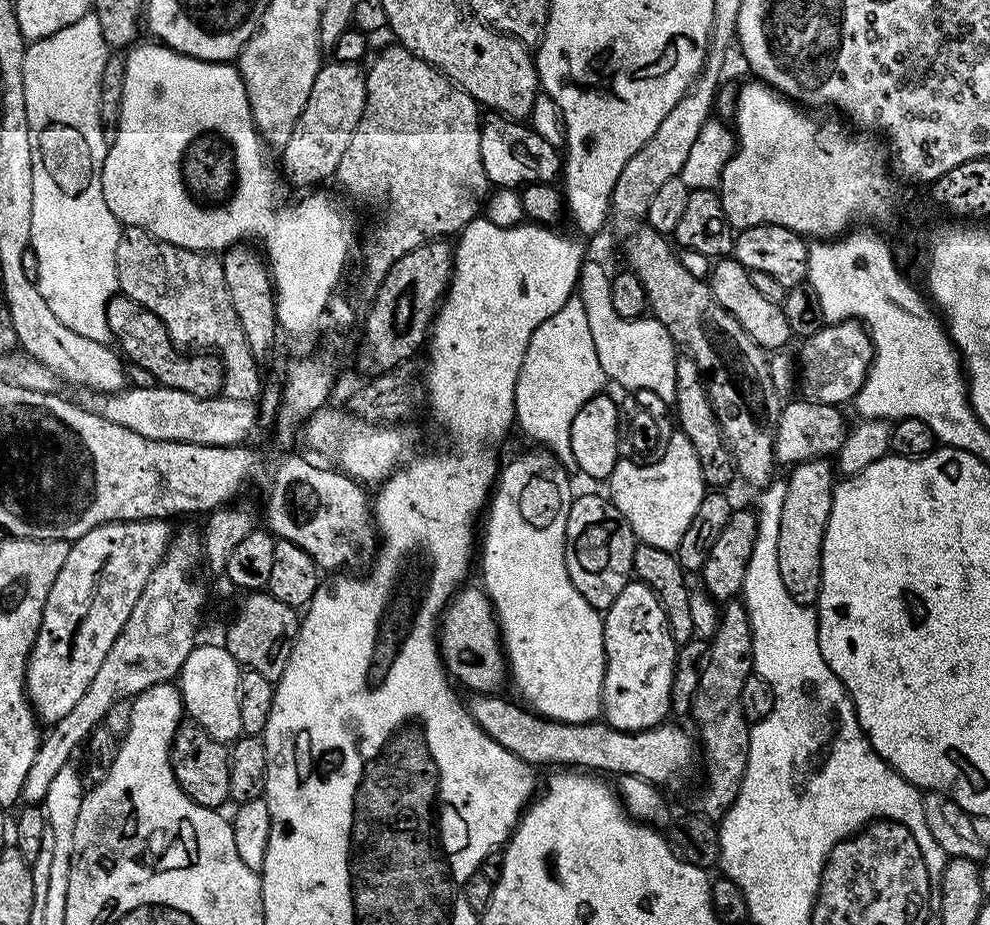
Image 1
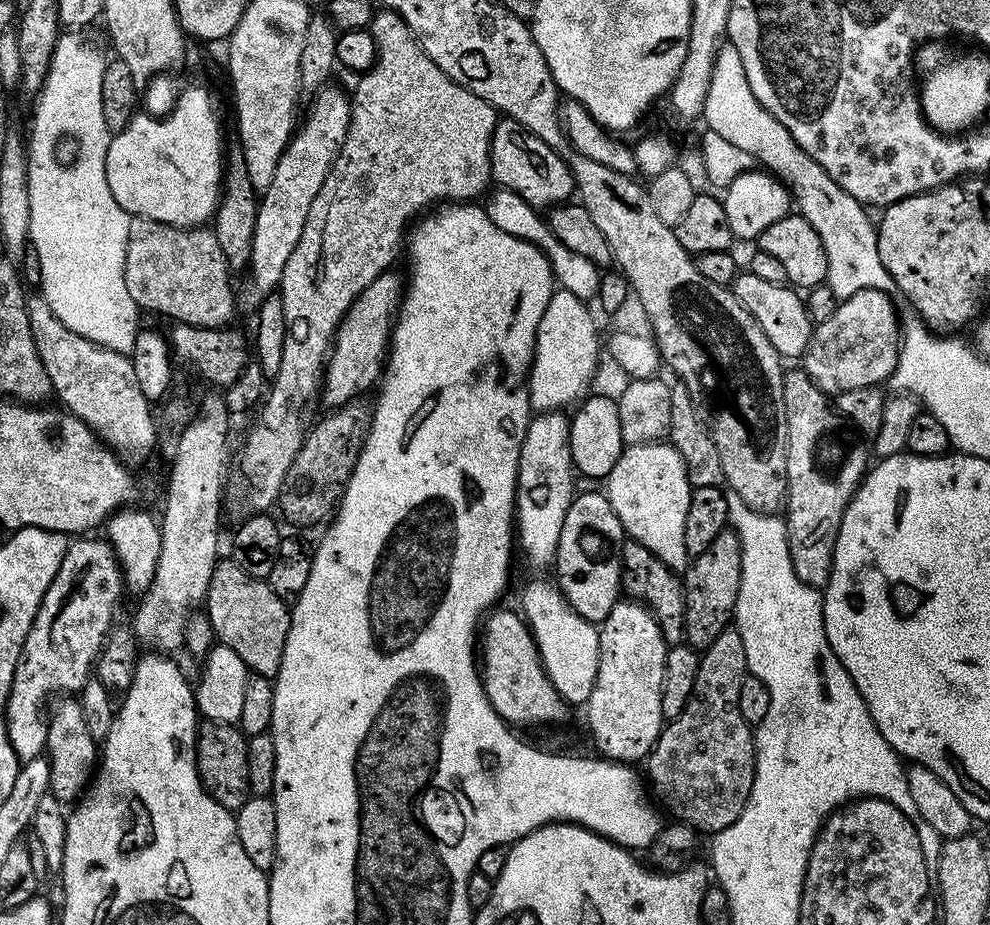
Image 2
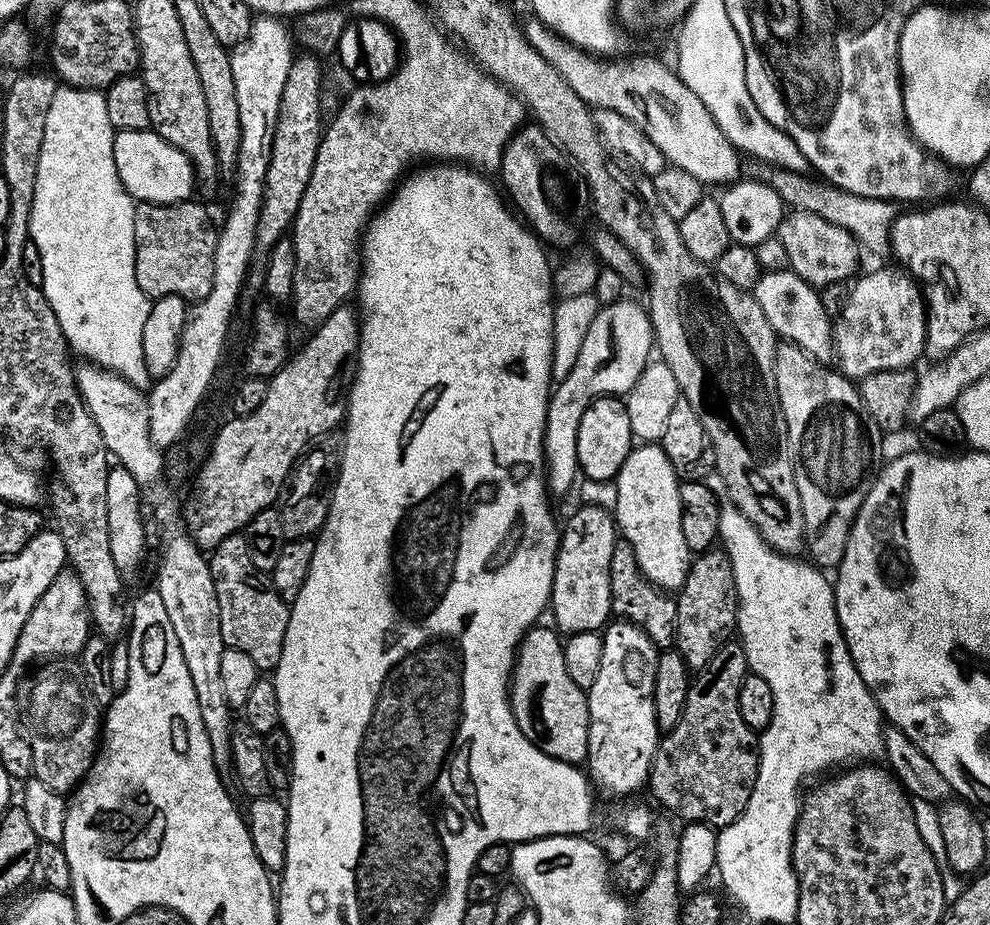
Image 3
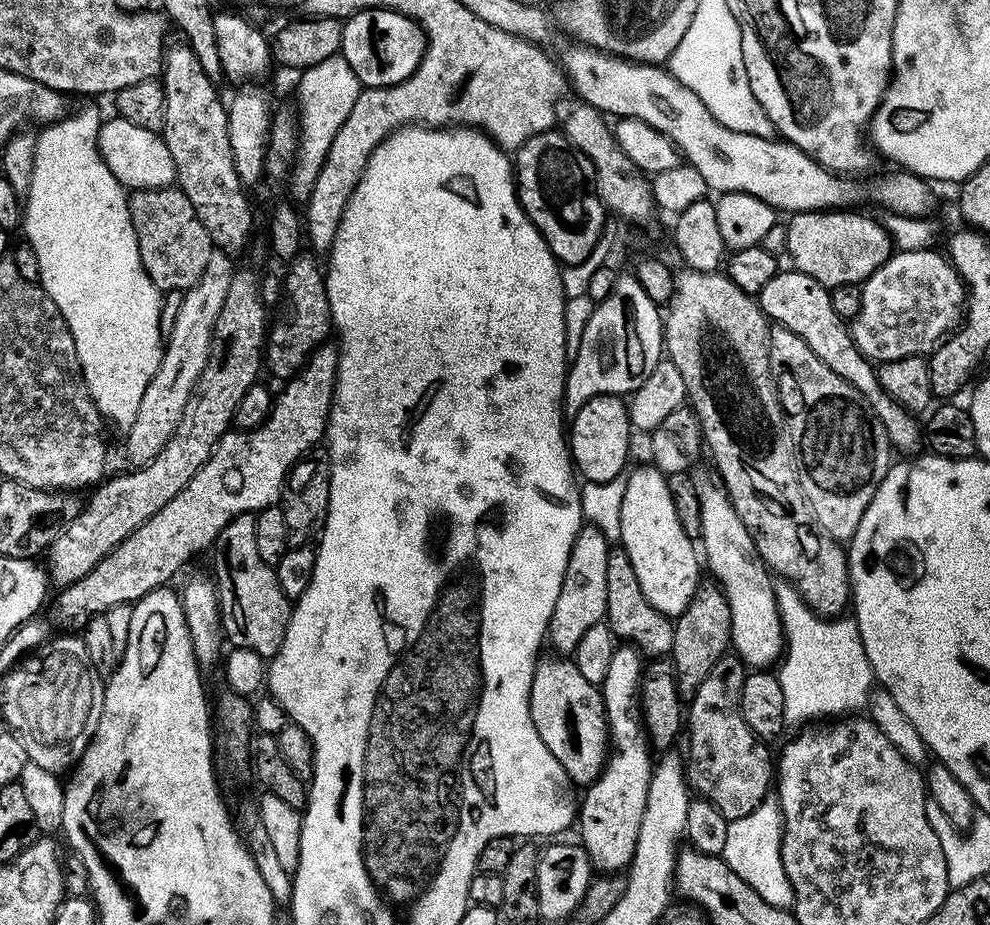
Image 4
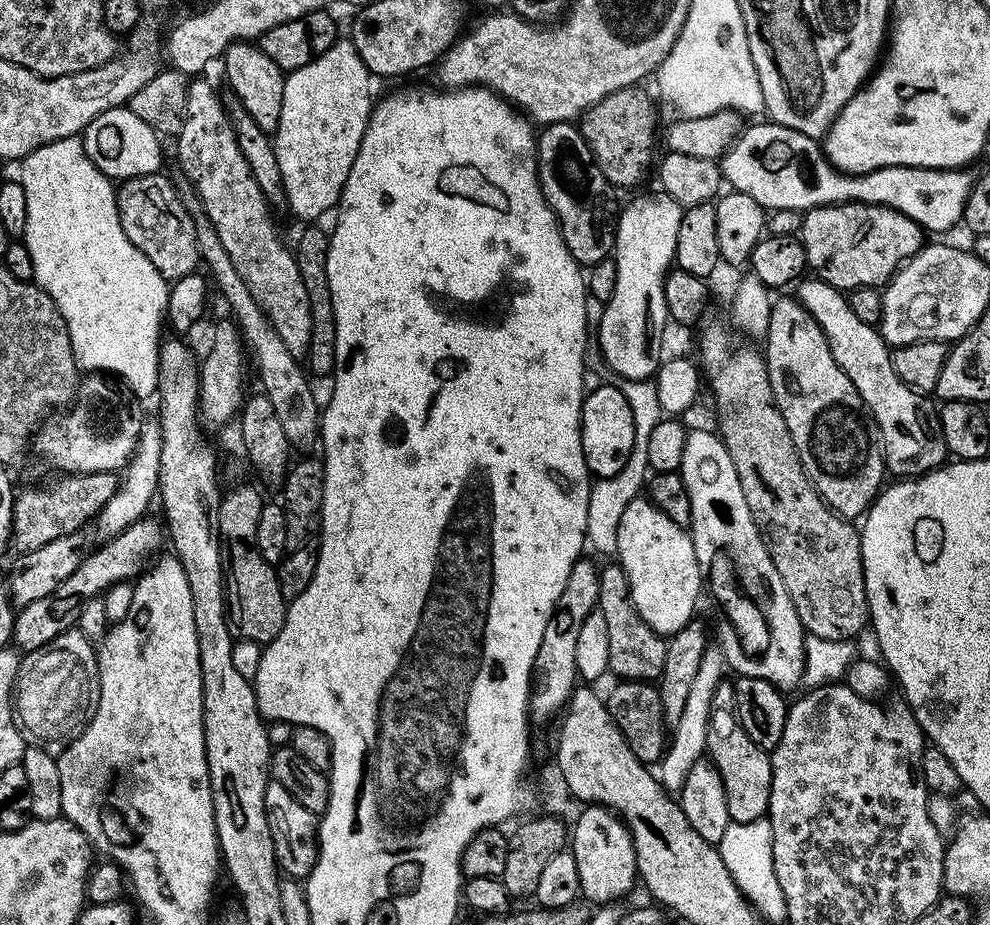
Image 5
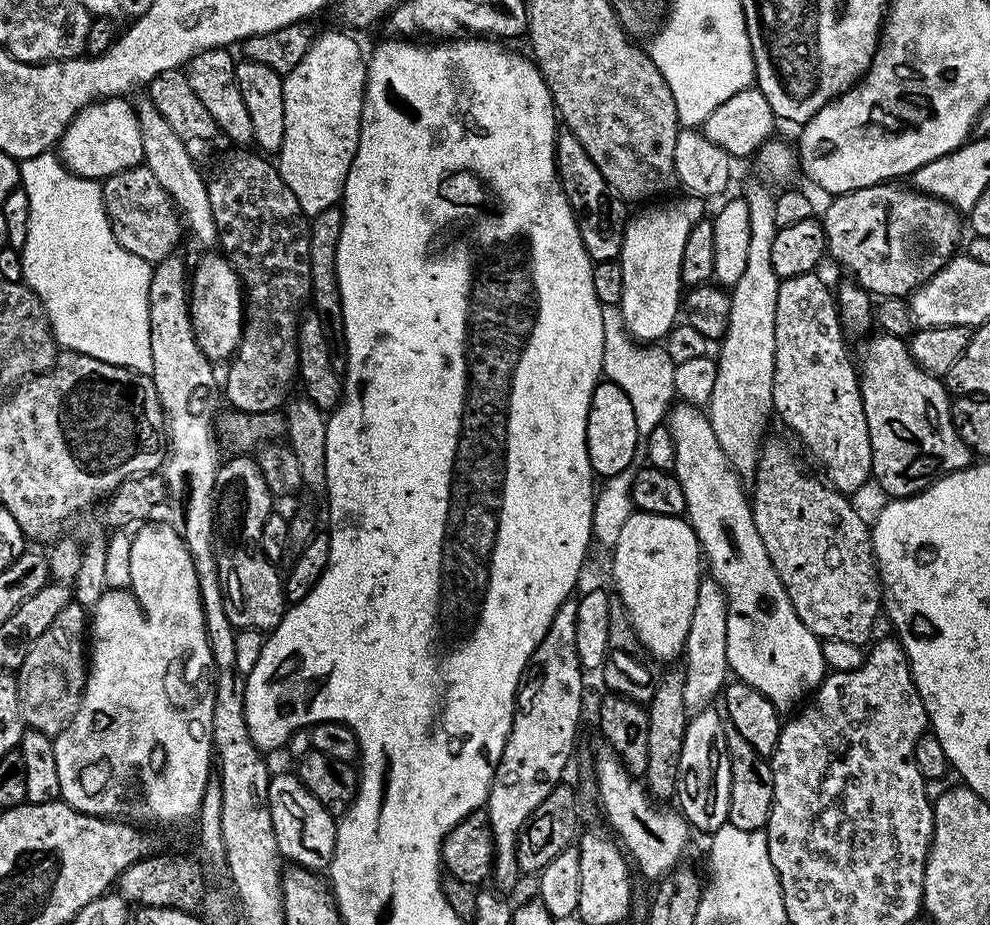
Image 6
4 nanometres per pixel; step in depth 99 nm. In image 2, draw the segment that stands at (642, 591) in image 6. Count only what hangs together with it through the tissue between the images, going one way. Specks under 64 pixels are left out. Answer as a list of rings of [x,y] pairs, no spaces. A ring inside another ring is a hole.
[[[668,442],[625,447],[618,462],[614,462],[614,470],[610,470],[606,484],[608,501],[614,506],[614,514],[618,514],[625,533],[642,542],[646,550],[654,550],[654,554],[676,573],[683,573],[690,563],[684,531],[693,486],[678,450]]]

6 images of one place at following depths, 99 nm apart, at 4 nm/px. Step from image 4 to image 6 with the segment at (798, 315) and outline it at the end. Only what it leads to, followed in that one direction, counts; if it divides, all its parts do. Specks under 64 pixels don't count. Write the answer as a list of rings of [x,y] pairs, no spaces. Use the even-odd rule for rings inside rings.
[[[877,334],[864,352],[864,365],[858,368],[862,406],[866,410],[866,422],[870,430],[870,450],[872,451],[871,479],[885,492],[888,498],[915,496],[923,492],[941,476],[948,476],[969,467],[974,454],[958,438],[952,421],[952,400],[945,381],[939,376],[932,376],[914,362],[907,343],[899,336]]]

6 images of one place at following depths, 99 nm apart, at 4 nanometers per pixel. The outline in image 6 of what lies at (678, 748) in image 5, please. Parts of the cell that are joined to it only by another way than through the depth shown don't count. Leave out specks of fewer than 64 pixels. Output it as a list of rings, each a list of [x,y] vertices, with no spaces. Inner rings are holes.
[[[711,578],[701,579],[698,586],[698,602],[694,602],[694,615],[690,617],[690,634],[686,634],[682,667],[686,678],[686,706],[699,710],[714,696],[719,697],[730,676],[726,654],[726,614],[728,600],[722,586]]]

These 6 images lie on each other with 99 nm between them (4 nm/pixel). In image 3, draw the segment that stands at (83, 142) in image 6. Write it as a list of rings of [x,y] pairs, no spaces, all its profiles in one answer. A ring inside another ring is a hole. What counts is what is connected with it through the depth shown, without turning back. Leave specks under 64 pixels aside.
[[[151,130],[124,132],[117,131],[114,142],[114,166],[118,168],[118,178],[122,186],[131,194],[133,200],[146,204],[178,204],[193,195],[194,173],[192,163],[170,142],[166,142],[157,132]]]

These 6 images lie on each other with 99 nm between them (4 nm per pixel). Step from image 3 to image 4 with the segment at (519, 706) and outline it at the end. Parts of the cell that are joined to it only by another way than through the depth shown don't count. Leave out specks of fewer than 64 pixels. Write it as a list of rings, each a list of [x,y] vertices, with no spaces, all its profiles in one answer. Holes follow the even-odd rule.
[[[544,654],[537,659],[528,699],[530,718],[534,722],[534,730],[538,730],[538,738],[542,738],[542,742],[546,742],[546,750],[558,758],[562,770],[566,770],[573,785],[587,786],[598,779],[608,758],[608,714],[604,710],[604,698],[597,685],[582,678],[582,670],[578,670],[575,659],[560,654],[551,655]]]

